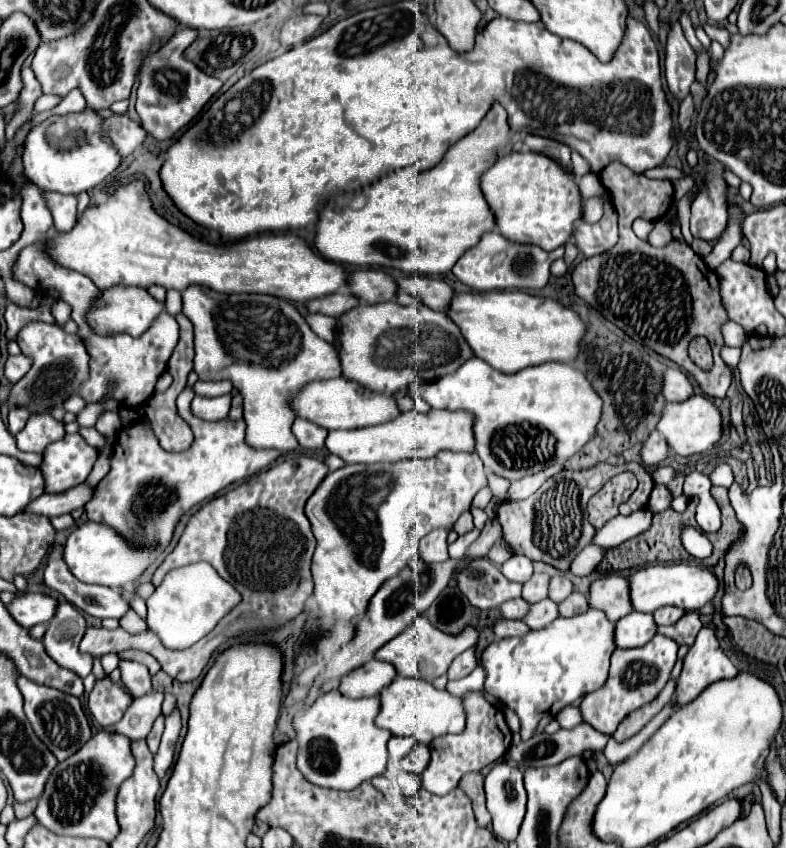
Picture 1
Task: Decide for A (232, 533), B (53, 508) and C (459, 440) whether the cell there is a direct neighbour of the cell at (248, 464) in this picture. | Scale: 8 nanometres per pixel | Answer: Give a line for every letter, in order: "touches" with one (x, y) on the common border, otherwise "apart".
A: touches (241, 481)
B: touches (91, 498)
C: apart

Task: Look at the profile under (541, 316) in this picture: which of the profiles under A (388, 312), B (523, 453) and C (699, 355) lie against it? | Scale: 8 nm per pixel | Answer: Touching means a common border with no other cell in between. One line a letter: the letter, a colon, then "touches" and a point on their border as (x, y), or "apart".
A: touches (462, 333)
B: touches (520, 369)
C: apart

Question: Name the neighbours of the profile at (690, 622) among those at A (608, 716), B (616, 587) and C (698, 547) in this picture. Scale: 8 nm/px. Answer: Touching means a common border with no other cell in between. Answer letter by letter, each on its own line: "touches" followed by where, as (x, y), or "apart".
A: touches (669, 637)
B: apart
C: apart

